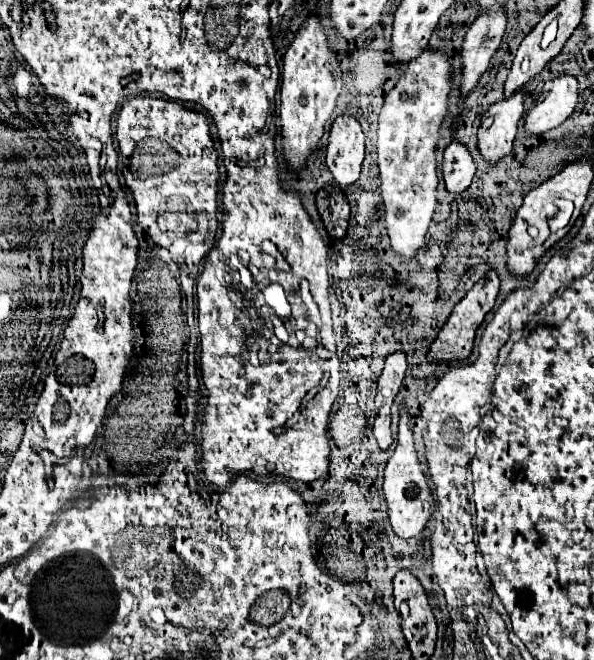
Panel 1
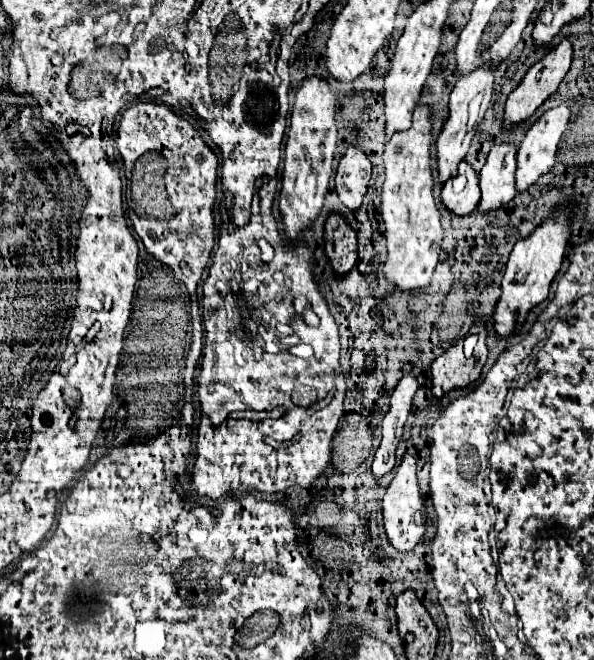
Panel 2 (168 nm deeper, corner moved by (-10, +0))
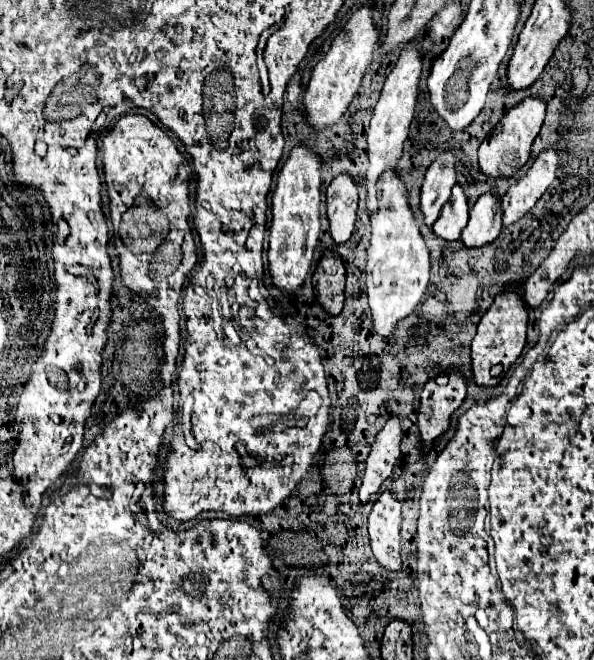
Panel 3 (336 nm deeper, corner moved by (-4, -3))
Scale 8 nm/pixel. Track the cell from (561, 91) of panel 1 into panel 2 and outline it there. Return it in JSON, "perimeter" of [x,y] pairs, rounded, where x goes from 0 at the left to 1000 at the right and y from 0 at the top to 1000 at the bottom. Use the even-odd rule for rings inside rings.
{"perimeter":[[[946,155],[939,164],[929,164],[916,173],[912,182],[896,188],[886,200],[882,215],[872,227],[869,252],[869,288],[886,291],[909,267],[929,258],[936,245],[939,215],[956,191],[960,164]]]}

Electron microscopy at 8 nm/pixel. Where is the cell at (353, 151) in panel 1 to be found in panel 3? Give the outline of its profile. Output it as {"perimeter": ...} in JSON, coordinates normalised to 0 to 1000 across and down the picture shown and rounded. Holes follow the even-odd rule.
{"perimeter":[[[572,262],[559,271],[549,289],[556,356],[562,368],[579,368],[589,362],[603,317],[603,283],[586,262]]]}

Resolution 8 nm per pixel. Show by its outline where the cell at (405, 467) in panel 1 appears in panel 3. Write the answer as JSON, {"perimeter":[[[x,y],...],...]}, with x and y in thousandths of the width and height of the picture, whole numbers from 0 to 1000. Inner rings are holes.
{"perimeter":[[[646,744],[620,783],[620,811],[630,844],[653,865],[670,865],[677,859],[673,795],[677,759],[670,759],[660,744]]]}

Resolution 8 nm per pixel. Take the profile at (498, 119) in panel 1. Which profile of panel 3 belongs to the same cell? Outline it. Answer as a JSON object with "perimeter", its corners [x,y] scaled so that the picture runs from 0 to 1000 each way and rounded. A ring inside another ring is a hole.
{"perimeter":[[[818,289],[808,295],[791,317],[791,335],[778,350],[778,365],[785,374],[808,374],[828,368],[845,347],[845,326],[842,326],[842,298],[838,292]]]}

